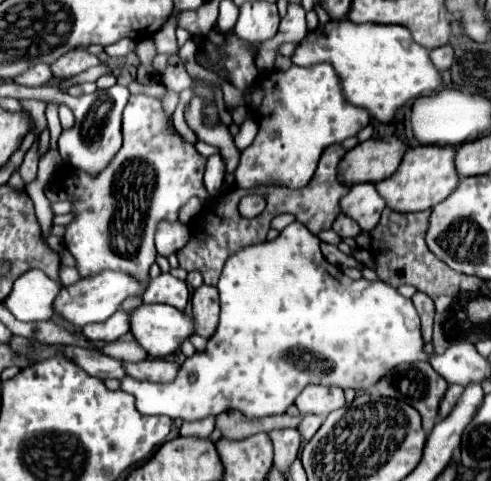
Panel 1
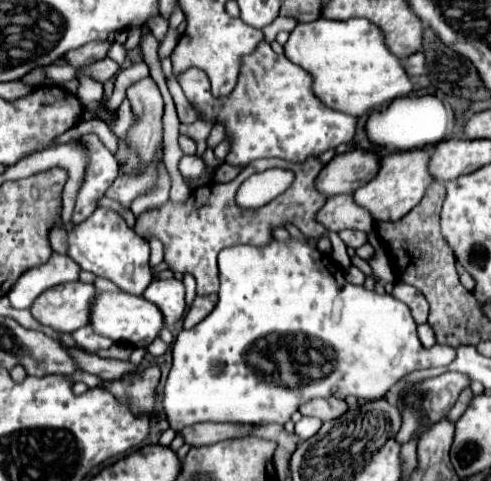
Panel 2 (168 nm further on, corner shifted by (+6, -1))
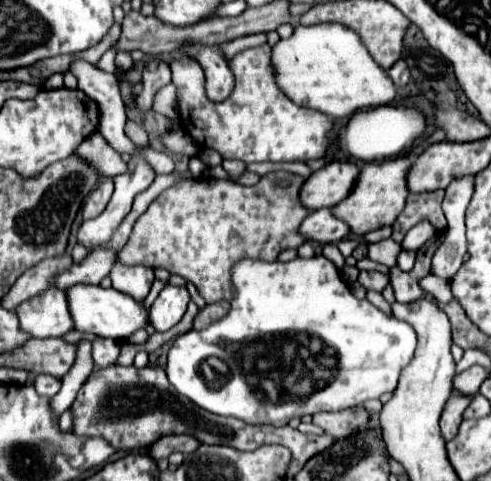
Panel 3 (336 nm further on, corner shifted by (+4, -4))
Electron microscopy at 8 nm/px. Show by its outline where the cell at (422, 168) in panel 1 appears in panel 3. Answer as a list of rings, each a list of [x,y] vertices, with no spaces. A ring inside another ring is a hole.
[[[402,156],[394,160],[386,160],[382,164],[364,164],[352,192],[348,194],[348,198],[344,198],[340,204],[332,208],[332,214],[336,212],[338,218],[346,222],[352,234],[356,236],[364,236],[382,226],[392,226],[406,204],[408,168],[410,168],[410,160]]]

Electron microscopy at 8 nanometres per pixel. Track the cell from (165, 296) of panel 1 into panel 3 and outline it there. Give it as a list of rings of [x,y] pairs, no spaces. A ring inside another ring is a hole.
[[[172,284],[164,286],[156,302],[150,308],[150,324],[158,332],[170,330],[172,326],[176,326],[182,320],[188,302],[190,302],[190,294],[186,288],[172,286]]]

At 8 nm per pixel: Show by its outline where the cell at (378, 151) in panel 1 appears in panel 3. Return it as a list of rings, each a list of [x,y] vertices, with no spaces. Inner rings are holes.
[[[332,162],[304,180],[300,188],[300,204],[314,212],[320,208],[332,208],[342,202],[358,178],[358,168],[352,162]]]

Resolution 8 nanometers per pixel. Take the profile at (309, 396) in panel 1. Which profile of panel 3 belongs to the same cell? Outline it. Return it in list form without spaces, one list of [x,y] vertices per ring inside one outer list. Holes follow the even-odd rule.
[[[364,406],[340,410],[340,412],[318,412],[312,420],[316,426],[324,428],[326,434],[334,438],[348,438],[364,428],[368,428],[370,412]]]

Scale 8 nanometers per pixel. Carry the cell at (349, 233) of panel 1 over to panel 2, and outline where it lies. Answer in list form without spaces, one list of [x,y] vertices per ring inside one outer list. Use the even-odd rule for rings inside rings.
[[[342,229],[342,231],[338,231],[338,235],[340,235],[340,239],[342,239],[342,241],[344,241],[348,247],[354,247],[354,249],[366,243],[366,233],[362,233],[362,231]]]

